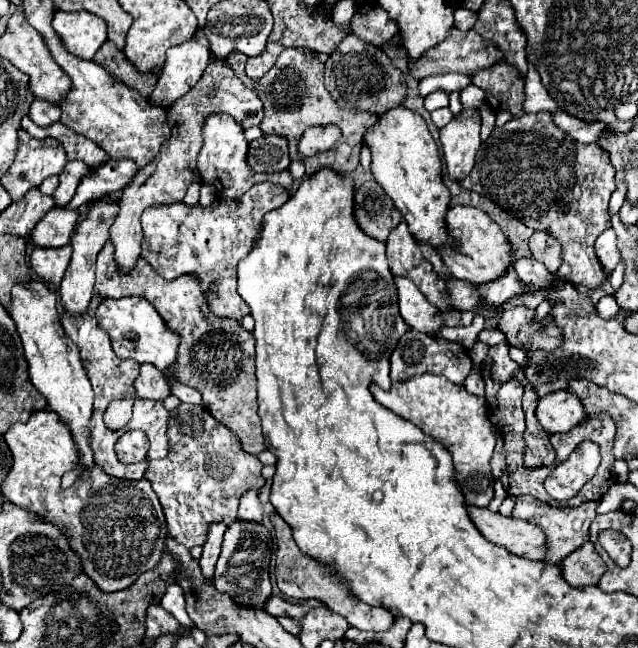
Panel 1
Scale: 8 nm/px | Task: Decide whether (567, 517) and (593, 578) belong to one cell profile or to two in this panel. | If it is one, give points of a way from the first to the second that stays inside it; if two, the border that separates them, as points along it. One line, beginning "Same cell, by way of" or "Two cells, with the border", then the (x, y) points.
Two cells, with the border (560, 565), (560, 563), (569, 554), (571, 554), (571, 552), (574, 552), (577, 548), (583, 546), (585, 542), (589, 541)

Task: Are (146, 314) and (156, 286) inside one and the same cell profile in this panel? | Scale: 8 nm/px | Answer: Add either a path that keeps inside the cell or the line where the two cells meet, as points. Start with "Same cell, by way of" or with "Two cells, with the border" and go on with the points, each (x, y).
Two cells, with the border (104, 297), (119, 299), (129, 296), (140, 296), (148, 300), (155, 307), (159, 316), (163, 318), (167, 328), (180, 338), (177, 359), (175, 361)

